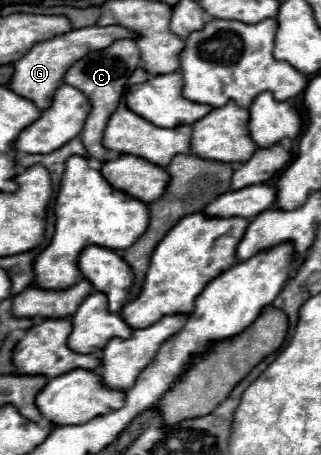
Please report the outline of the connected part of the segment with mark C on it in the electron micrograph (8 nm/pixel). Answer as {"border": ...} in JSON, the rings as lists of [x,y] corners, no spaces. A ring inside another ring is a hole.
{"border":[[[118,40],[112,46],[108,46],[106,50],[92,52],[68,68],[64,82],[82,90],[88,96],[88,100],[92,102],[92,110],[90,110],[88,120],[84,124],[84,130],[80,134],[90,158],[106,162],[106,160],[112,160],[116,156],[114,152],[110,152],[102,146],[102,134],[106,128],[106,120],[112,116],[114,108],[118,106],[118,102],[126,90],[126,82],[132,76],[132,72],[138,68],[138,64],[140,64],[140,56],[138,56],[136,42],[134,40]]]}

